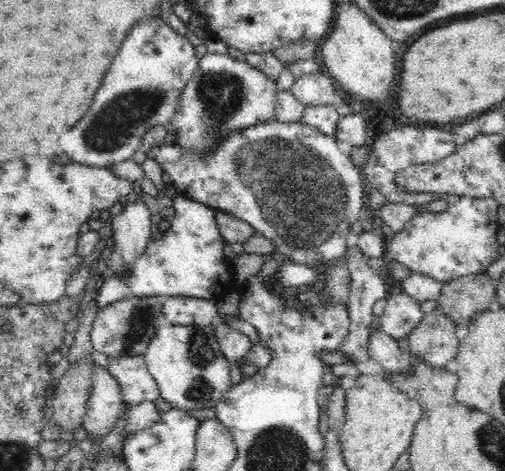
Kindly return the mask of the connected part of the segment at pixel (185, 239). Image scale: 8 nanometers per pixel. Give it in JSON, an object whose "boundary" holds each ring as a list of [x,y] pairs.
{"boundary":[[[179,195],[171,201],[171,204],[175,205],[176,216],[172,221],[169,221],[170,228],[163,232],[160,239],[149,240],[145,251],[132,265],[134,267],[132,276],[124,278],[106,276],[102,288],[95,297],[97,298],[97,307],[102,308],[114,301],[131,296],[156,296],[161,299],[171,296],[185,296],[216,300],[229,292],[239,291],[241,285],[232,278],[229,258],[223,254],[223,245],[227,244],[227,241],[223,239],[217,226],[216,209]]]}

